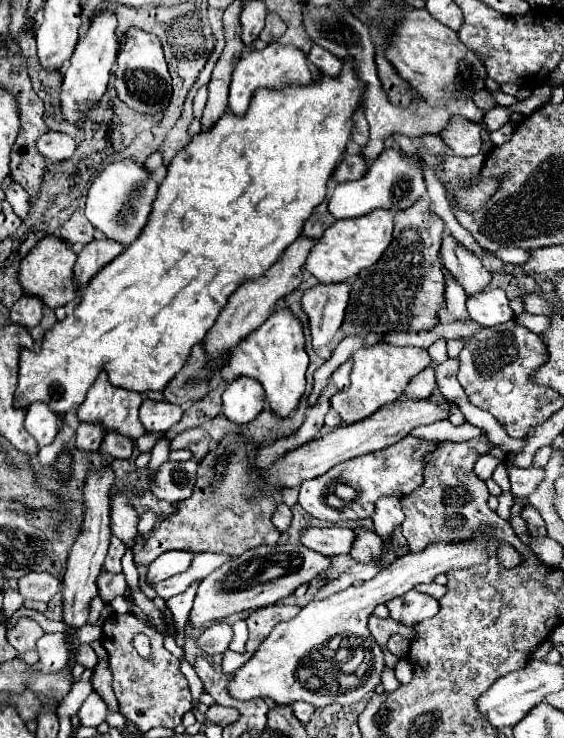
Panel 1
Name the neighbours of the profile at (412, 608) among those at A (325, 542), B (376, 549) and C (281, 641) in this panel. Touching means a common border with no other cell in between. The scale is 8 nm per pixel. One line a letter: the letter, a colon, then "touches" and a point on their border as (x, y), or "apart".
A: apart
B: apart
C: touches (399, 596)

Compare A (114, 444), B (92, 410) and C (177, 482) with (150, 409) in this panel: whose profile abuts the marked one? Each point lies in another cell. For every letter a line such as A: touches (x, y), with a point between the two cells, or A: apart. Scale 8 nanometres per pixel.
A: apart
B: touches (139, 418)
C: apart

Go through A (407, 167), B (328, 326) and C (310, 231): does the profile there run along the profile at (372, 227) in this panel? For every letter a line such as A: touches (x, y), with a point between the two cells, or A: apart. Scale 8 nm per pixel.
A: touches (366, 214)
B: touches (336, 283)
C: touches (326, 230)

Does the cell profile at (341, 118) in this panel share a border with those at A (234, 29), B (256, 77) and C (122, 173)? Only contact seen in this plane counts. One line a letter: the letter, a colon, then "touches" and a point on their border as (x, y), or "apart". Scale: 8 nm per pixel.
A: touches (216, 121)
B: touches (266, 87)
C: touches (147, 220)

